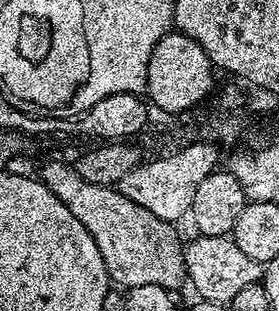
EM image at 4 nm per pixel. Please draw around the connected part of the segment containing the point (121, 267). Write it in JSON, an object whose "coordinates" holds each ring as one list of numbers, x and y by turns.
{"coordinates":[[45,162,39,177,41,183,51,188,51,192,55,192,67,208,71,208,75,220,91,232,95,244,99,244,99,256,103,256,103,264,116,285,118,282,123,286,121,288,130,288,155,284,170,292,177,292,181,285,186,285,185,246,177,235,178,227,174,223,151,216,147,208,139,208,135,200,127,200,127,196,112,186,87,184,70,163,68,166,65,162]]}

